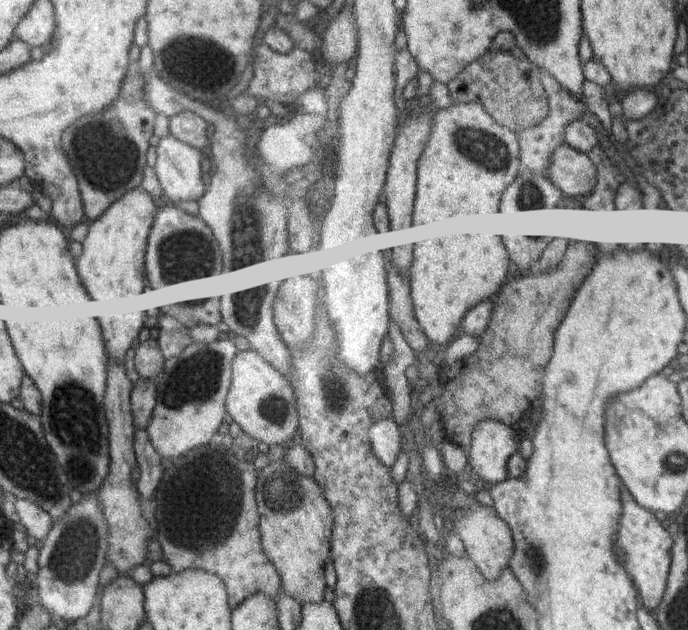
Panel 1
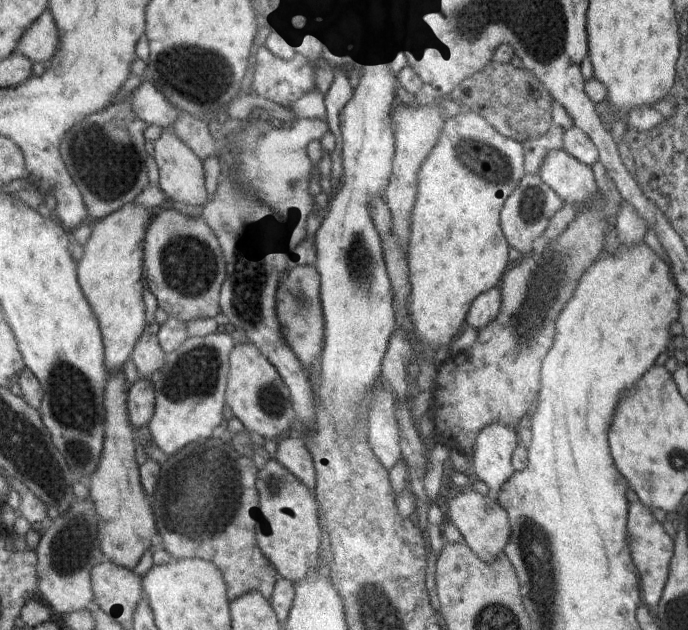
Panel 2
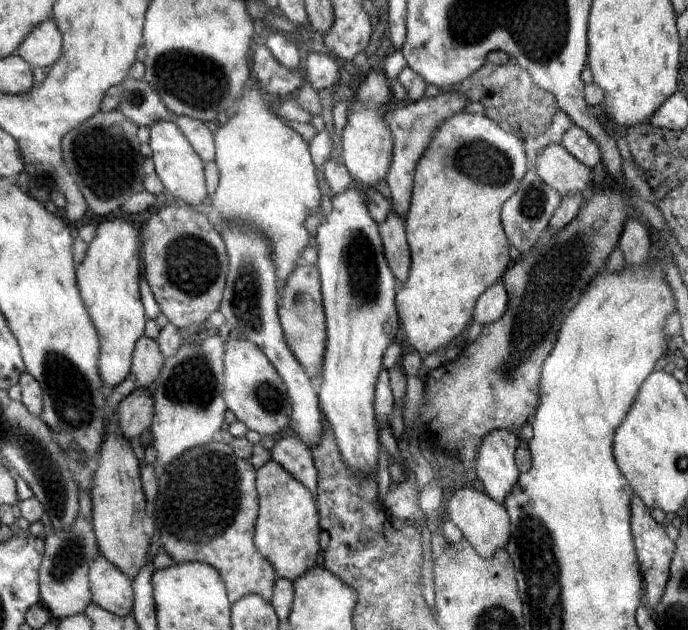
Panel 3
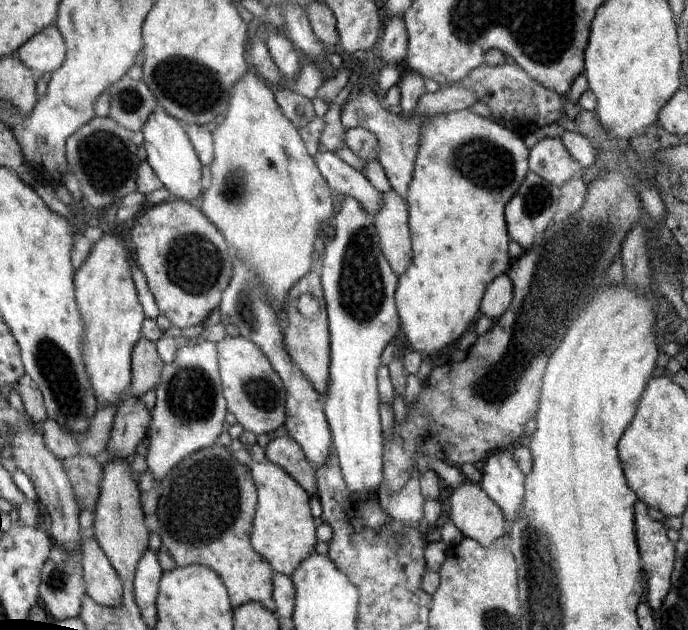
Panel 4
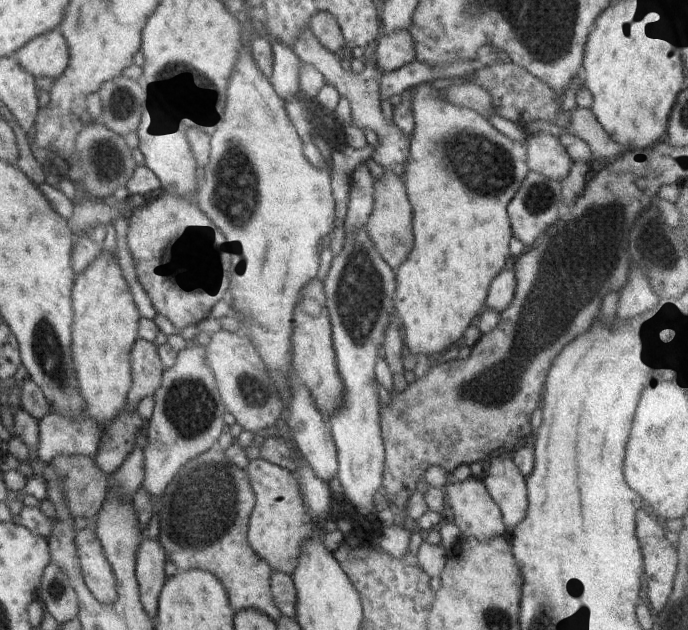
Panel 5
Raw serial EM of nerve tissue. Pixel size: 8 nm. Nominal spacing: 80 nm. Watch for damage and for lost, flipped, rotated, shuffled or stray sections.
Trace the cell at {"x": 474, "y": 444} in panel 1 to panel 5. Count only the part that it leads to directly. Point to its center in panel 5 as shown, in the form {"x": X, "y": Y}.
{"x": 506, "y": 483}

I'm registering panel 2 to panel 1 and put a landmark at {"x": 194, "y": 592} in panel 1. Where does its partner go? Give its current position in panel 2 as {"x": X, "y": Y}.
{"x": 193, "y": 580}

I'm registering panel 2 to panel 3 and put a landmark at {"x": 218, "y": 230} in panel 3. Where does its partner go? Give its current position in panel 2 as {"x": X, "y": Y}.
{"x": 218, "y": 230}

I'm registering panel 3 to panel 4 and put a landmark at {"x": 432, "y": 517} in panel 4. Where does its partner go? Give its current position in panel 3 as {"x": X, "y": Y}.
{"x": 432, "y": 517}

